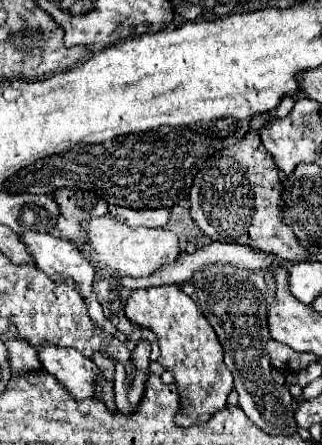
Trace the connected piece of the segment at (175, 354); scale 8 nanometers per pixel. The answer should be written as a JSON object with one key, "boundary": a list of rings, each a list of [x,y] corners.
{"boundary":[[[149,286],[133,290],[125,306],[125,316],[135,324],[151,328],[159,338],[159,364],[173,372],[175,384],[181,392],[183,410],[177,416],[179,426],[209,422],[215,412],[227,406],[227,396],[233,390],[233,376],[223,364],[223,348],[197,304],[179,286]]]}

